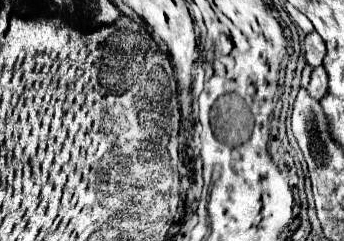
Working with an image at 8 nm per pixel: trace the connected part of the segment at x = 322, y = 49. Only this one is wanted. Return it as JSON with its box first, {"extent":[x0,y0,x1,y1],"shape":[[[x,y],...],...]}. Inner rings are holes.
{"extent":[304,31,326,67],"shape":[[[312,31],[312,33],[306,35],[304,47],[306,47],[306,55],[304,55],[306,57],[306,63],[312,65],[312,67],[322,65],[322,59],[326,55],[326,45],[324,45],[322,37],[316,31]]]}

